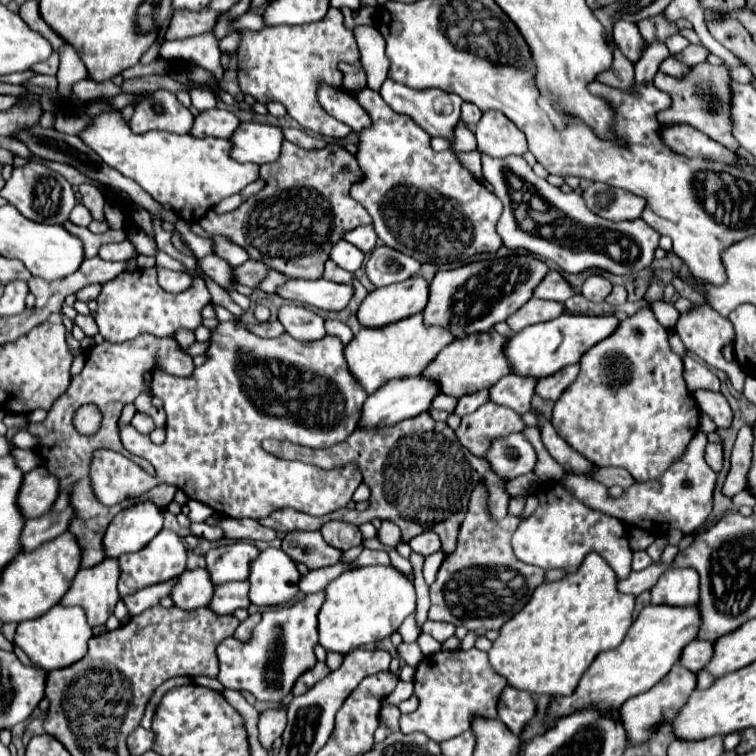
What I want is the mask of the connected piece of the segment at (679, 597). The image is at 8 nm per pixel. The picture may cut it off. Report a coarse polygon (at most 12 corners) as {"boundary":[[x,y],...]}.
{"boundary":[[669,569],[651,589],[653,605],[691,607],[699,575]]}

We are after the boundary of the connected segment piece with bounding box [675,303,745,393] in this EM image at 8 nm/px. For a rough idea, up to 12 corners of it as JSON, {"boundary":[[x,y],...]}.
{"boundary":[[693,305],[675,331],[687,351],[725,371],[741,393],[745,371],[721,347],[733,343],[731,321]]}

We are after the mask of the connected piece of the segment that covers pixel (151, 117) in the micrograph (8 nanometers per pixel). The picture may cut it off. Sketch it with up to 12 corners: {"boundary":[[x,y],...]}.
{"boundary":[[169,91],[143,99],[131,131],[189,133],[193,115]]}

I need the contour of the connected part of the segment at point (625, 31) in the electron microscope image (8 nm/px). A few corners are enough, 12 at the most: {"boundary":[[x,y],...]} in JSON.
{"boundary":[[617,21],[613,35],[631,63],[641,59],[647,41],[637,25]]}

